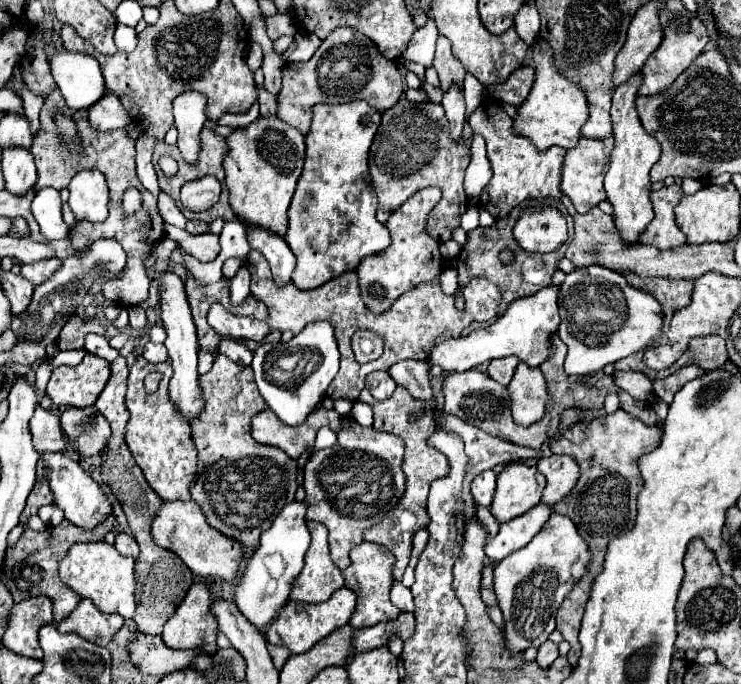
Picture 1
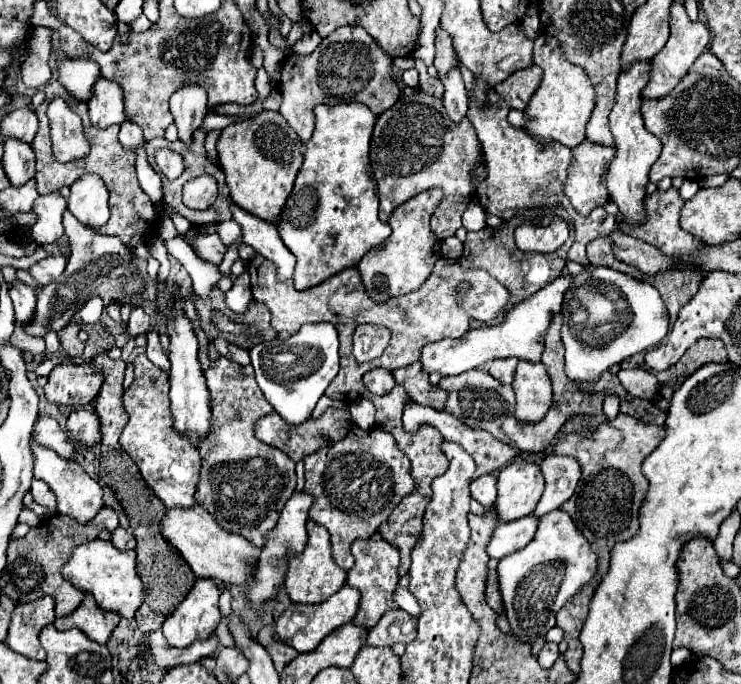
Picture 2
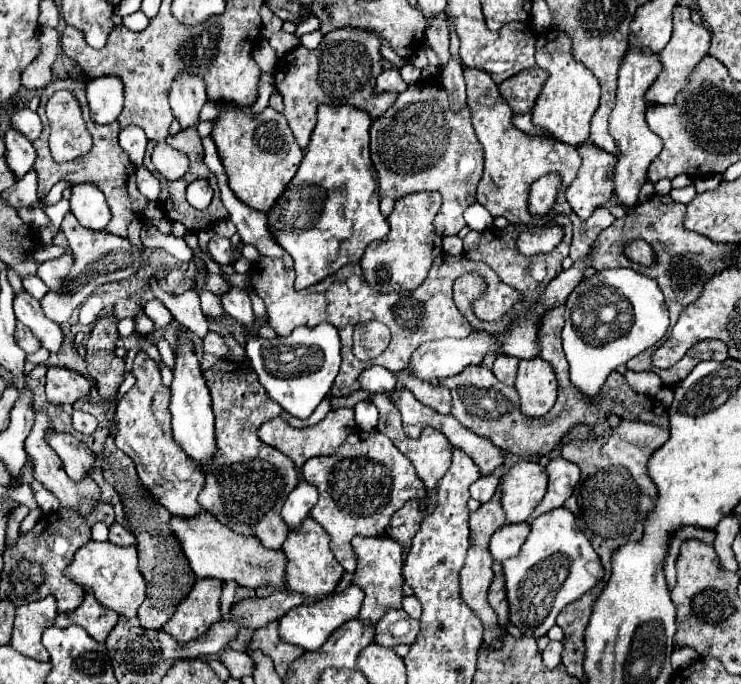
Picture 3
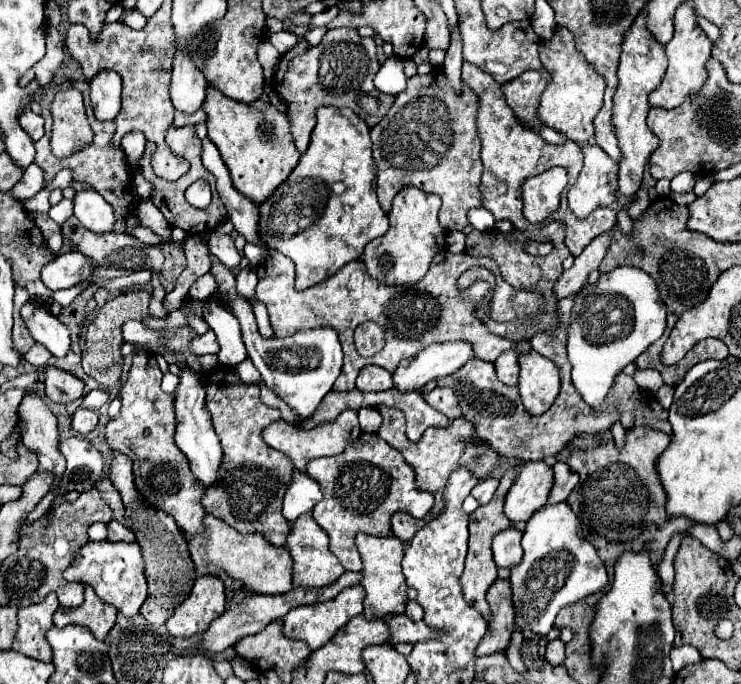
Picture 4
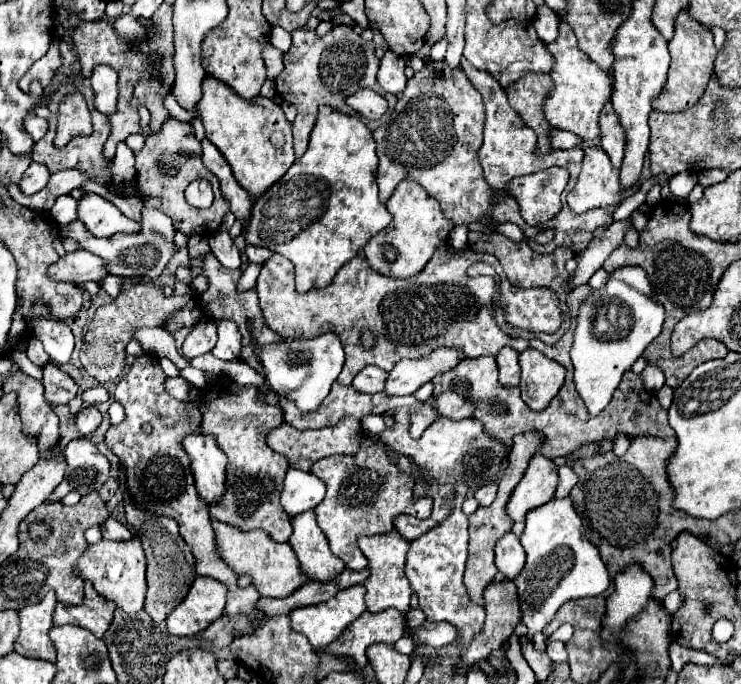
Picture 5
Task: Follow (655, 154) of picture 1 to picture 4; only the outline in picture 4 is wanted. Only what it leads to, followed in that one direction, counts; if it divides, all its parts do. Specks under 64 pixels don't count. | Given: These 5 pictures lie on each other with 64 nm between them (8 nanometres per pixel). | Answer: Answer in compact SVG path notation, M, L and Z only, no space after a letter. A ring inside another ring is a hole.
M640 12L628 32L624 34L622 42L622 54L620 54L620 64L618 64L618 86L614 92L614 112L612 112L612 124L618 134L620 150L622 150L622 160L620 160L620 172L618 172L618 186L620 192L630 198L636 194L642 182L642 174L646 168L646 162L650 158L650 152L654 152L658 140L652 134L652 130L646 124L646 116L650 110L648 104L648 94L660 86L666 74L668 66L668 56L664 44L660 44L652 34L648 32L646 26L646 14Z

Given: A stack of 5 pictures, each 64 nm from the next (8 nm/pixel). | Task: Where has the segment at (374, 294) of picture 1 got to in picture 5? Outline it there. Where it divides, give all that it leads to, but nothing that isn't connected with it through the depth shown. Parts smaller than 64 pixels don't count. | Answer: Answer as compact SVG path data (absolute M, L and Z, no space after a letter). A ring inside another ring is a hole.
M410 178L402 180L396 186L394 194L386 202L386 208L392 212L392 222L376 236L372 236L372 240L368 240L368 244L364 246L366 260L380 274L388 272L392 278L414 276L430 260L434 248L448 240L454 224L444 216L438 200Z

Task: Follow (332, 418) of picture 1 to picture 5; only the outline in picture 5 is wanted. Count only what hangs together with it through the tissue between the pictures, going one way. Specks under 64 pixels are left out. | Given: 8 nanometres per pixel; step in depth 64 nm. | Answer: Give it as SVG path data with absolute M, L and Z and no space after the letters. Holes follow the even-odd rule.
M344 418L342 424L338 426L328 426L328 428L320 428L320 430L296 430L290 424L282 424L280 428L274 428L268 434L268 444L274 452L284 454L290 460L292 468L310 472L312 464L332 456L332 454L356 454L360 448L360 422L354 418Z

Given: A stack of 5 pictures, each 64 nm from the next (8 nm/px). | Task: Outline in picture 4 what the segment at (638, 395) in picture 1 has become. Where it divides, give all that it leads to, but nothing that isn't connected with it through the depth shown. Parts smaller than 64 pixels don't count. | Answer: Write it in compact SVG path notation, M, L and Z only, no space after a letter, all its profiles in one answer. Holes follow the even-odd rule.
M638 370L634 374L634 380L636 384L642 388L642 390L648 390L648 392L658 392L658 388L664 384L662 382L662 376L658 370Z

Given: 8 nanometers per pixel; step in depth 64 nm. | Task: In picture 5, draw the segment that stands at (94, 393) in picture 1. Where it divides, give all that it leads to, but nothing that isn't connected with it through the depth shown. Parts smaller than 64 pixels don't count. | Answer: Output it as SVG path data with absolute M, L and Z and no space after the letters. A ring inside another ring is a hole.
M48 362L44 368L44 378L42 378L42 384L44 384L44 390L46 390L46 400L50 404L68 404L76 394L78 394L78 384L66 374L62 372L56 364Z

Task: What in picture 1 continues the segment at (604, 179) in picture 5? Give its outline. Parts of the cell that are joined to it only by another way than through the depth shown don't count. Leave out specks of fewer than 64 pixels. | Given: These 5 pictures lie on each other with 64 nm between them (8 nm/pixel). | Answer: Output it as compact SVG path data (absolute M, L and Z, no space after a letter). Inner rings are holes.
M580 138L580 144L572 150L566 152L566 160L564 160L564 168L562 168L562 184L560 190L572 200L574 208L580 214L586 214L590 208L598 206L602 200L606 200L606 192L604 192L604 174L610 162L610 152L612 152L614 144L612 138L608 140L588 140L588 138Z

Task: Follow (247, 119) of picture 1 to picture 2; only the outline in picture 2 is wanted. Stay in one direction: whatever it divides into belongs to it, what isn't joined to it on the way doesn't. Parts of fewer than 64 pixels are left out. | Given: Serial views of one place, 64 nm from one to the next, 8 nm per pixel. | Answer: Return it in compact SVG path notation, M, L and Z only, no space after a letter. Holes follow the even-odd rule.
M208 116L204 122L202 122L202 130L210 132L210 130L220 130L228 124L232 124L234 120L238 120L242 116Z

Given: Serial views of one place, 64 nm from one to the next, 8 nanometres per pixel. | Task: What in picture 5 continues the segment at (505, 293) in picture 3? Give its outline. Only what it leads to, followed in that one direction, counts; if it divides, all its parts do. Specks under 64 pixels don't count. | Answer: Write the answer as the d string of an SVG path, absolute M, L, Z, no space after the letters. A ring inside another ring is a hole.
M440 244L440 248L436 248L434 256L424 266L424 270L420 274L416 274L412 278L404 278L404 280L398 280L392 276L382 276L380 272L370 268L370 264L366 262L364 256L356 256L352 262L348 262L348 264L344 264L344 268L340 268L340 272L334 276L334 282L328 288L312 290L308 294L296 292L292 262L280 254L274 254L268 262L264 262L256 288L258 288L258 298L262 304L266 324L280 336L284 336L288 340L294 340L294 338L308 340L308 338L318 338L330 330L342 340L342 346L346 352L346 364L338 376L338 382L348 386L352 382L352 378L366 364L376 364L378 368L388 372L398 360L426 358L436 348L456 348L464 358L496 356L498 350L504 346L510 346L518 352L526 350L528 340L508 336L506 332L502 332L502 328L494 320L494 308L496 308L496 298L498 298L496 280L492 276L470 278L466 274L466 270L474 262L486 262L494 268L497 274L500 274L500 292L504 292L504 312L506 312L506 320L512 326L518 326L524 330L540 330L540 332L548 332L548 334L554 334L562 326L564 314L560 310L560 300L554 290L550 290L550 288L518 288L518 286L510 284L510 280L506 278L504 270L495 256L474 252L470 248L458 250L452 244ZM364 330L370 330L376 336L376 342L372 348L364 348L360 342L360 336Z

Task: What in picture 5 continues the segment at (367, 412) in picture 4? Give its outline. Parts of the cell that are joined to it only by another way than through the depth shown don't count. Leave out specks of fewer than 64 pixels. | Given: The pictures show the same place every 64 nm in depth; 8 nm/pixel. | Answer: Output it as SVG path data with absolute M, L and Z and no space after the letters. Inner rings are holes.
M364 416L362 420L362 428L366 434L372 434L372 436L380 436L384 430L386 430L386 422L382 416Z

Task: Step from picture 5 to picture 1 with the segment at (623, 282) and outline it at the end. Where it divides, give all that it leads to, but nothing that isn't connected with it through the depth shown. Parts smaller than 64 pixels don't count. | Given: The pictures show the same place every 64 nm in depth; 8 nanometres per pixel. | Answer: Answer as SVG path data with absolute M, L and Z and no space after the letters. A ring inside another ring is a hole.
M586 266L570 272L566 280L560 286L560 328L558 334L562 342L568 346L568 356L564 362L564 372L568 376L588 376L598 370L604 370L606 364L614 364L638 350L644 350L650 346L652 340L662 336L662 326L664 326L664 314L662 306L656 300L654 294L646 290L638 290L630 286L622 274L604 268L604 266Z

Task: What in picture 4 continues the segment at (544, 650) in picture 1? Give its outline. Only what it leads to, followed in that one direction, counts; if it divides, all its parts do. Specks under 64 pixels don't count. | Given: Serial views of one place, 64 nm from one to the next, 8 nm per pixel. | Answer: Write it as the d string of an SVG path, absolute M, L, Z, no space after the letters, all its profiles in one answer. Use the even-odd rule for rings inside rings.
M550 640L546 646L546 660L550 664L560 664L564 662L564 642L562 640Z

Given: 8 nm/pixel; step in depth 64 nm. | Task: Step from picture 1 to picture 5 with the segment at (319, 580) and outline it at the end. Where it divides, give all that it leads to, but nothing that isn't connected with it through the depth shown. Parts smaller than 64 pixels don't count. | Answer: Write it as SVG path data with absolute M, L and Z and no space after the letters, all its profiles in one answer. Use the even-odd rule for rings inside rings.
M314 510L296 514L292 518L294 532L290 536L290 544L300 560L302 572L306 572L312 580L332 580L344 570L344 562L332 554L324 532L320 532L316 524Z

